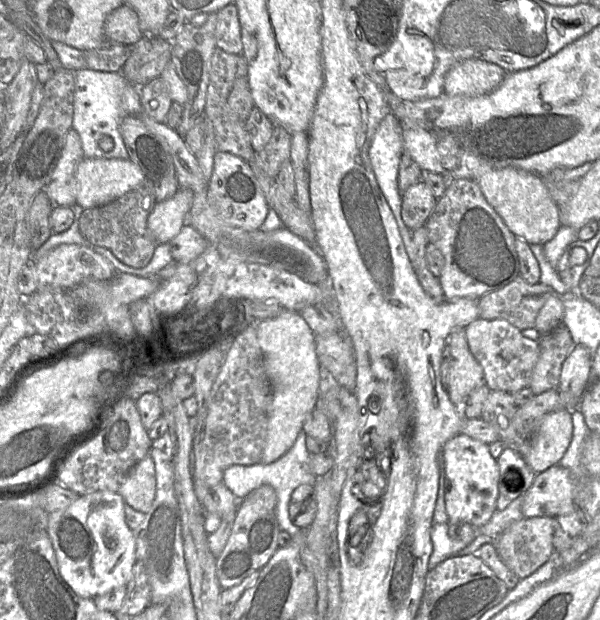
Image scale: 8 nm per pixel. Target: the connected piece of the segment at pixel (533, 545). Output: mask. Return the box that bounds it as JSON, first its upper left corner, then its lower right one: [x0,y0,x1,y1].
[494,517,555,579]

